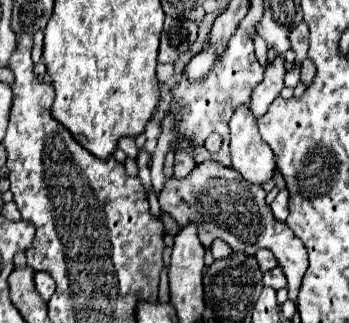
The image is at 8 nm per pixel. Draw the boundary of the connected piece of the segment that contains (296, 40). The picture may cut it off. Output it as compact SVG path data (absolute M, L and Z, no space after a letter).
M301 22L293 32L291 32L291 48L297 54L297 62L303 62L307 58L307 48L309 48L309 28L305 22Z

